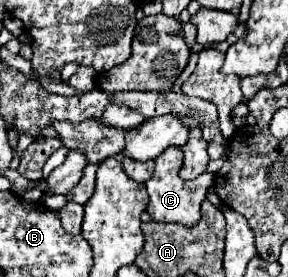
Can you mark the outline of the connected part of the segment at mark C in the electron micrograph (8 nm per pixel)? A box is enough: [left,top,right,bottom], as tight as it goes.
[145,147,213,225]

